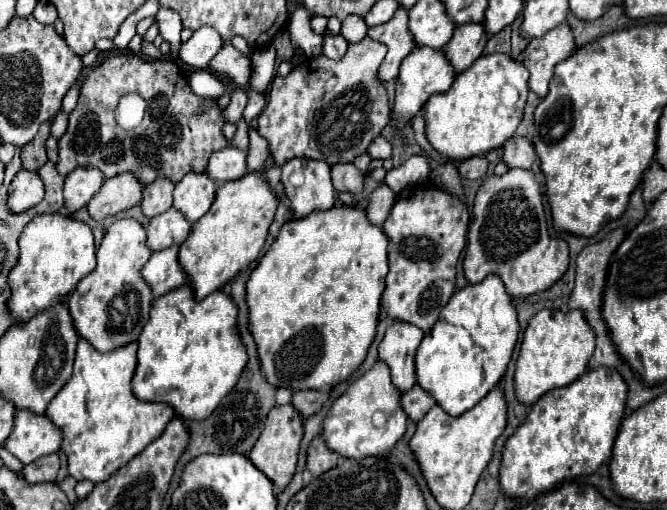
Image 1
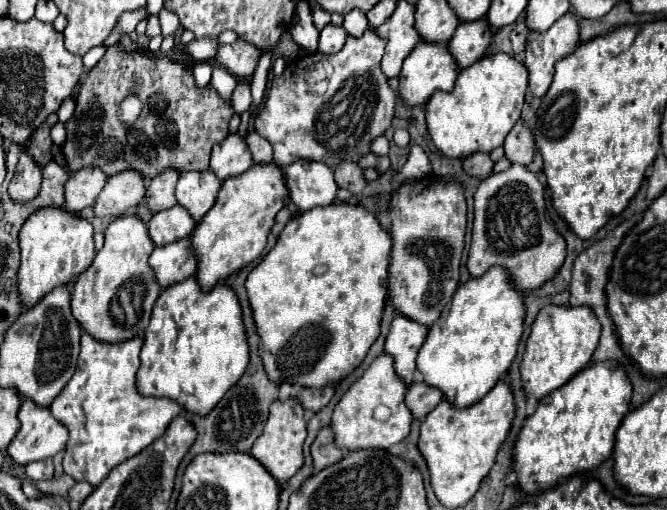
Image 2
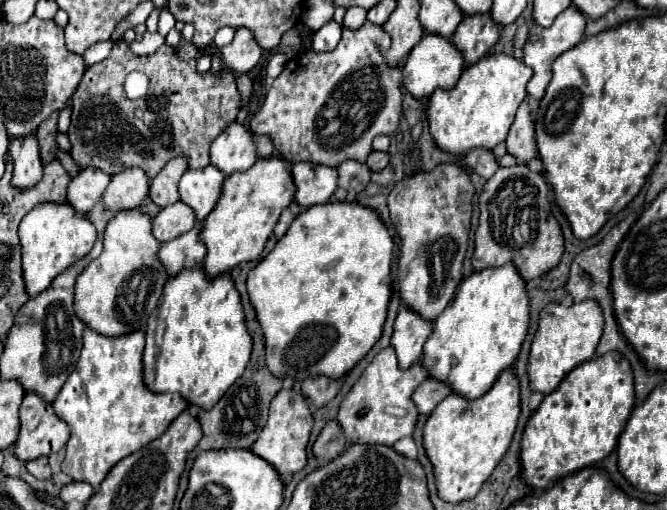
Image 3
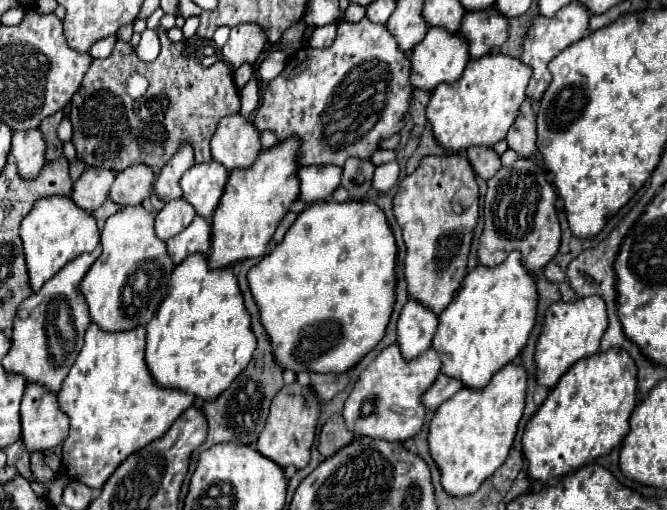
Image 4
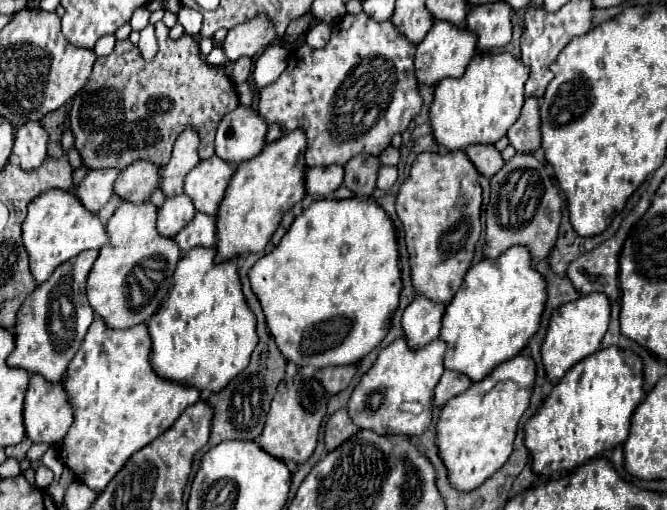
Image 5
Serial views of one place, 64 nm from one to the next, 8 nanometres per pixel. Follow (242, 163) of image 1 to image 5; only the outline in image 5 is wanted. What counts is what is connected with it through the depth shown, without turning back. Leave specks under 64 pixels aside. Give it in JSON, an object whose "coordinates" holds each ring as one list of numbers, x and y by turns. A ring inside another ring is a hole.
{"coordinates":[[238,104,228,112,216,132,216,156,232,166,258,156,266,144,268,122,256,114,252,106]]}

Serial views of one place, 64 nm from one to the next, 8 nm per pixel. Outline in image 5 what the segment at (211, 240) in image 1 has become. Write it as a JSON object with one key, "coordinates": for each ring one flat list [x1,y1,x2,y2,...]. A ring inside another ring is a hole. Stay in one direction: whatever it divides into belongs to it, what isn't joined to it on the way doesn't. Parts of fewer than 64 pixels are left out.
{"coordinates":[[292,130,282,138,264,146,264,150,252,158,252,162,242,162,232,176,232,184,218,208,218,242,216,242,216,262,240,256,244,252,262,252,270,242,274,230,278,228,282,216,300,200,304,200,304,130]]}

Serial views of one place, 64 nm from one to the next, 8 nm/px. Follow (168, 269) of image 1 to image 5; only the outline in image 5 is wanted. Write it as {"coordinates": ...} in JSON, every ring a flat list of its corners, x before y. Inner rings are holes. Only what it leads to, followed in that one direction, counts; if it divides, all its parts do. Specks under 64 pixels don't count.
{"coordinates":[[198,212,174,240,182,252,188,252,192,246,216,246,216,218]]}

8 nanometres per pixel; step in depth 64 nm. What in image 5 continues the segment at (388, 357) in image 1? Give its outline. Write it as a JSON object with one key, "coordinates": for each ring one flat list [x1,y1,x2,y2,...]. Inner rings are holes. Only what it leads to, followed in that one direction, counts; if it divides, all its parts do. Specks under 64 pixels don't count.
{"coordinates":[[416,296,412,304,406,308,402,316,402,328,404,336,408,338,408,344,412,348,424,346,430,340,438,338,442,330,442,316,446,306,440,306,438,302,428,302,428,298]]}

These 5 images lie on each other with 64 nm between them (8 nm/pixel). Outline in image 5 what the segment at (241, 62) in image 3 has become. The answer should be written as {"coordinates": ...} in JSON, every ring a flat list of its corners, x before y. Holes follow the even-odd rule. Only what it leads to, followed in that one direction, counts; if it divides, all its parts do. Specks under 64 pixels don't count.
{"coordinates":[[258,14,256,18,242,22,240,26,234,26,228,32,224,40,224,52,232,62,236,62,236,58,240,56,254,58,274,40,276,40,276,32,270,18,266,14]]}

